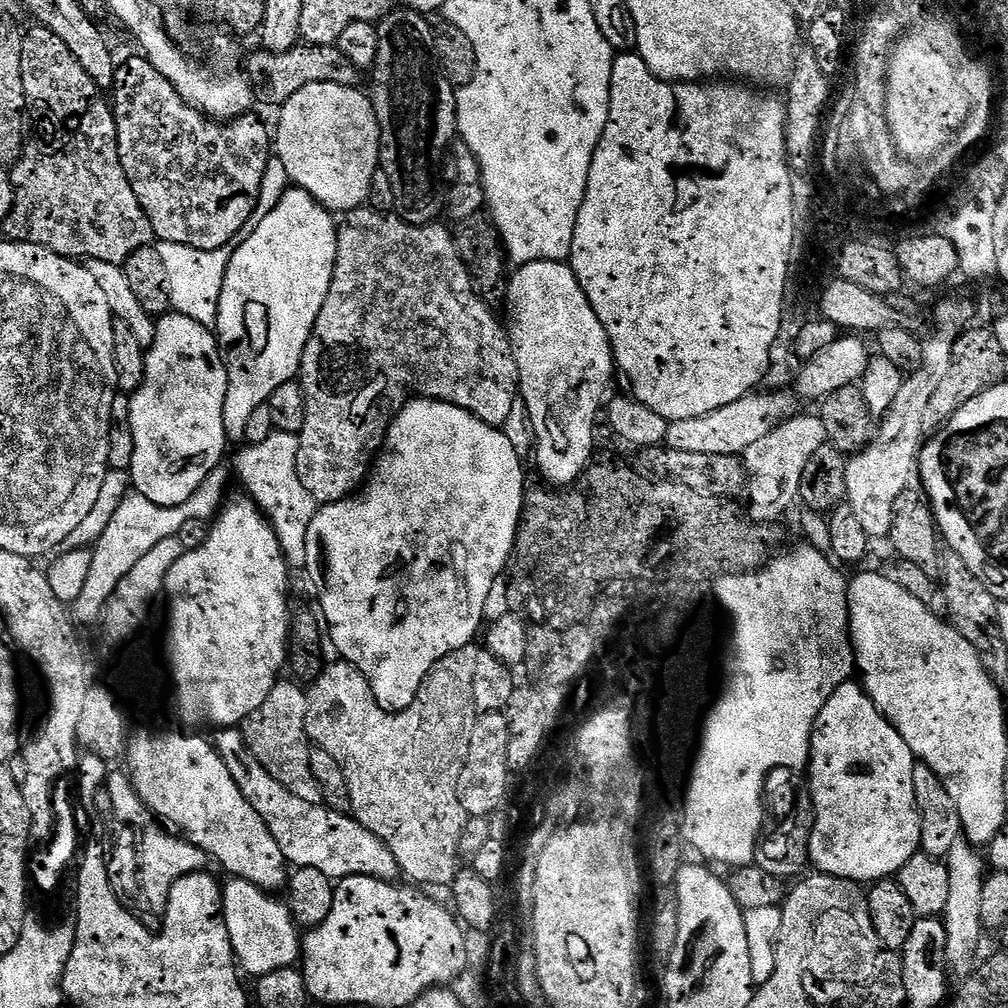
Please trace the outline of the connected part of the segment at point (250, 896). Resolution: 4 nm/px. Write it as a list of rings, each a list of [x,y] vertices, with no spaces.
[[[233,879],[232,884],[224,884],[222,888],[222,911],[224,913],[224,925],[228,931],[228,937],[232,943],[232,953],[236,956],[237,965],[249,972],[252,978],[265,976],[274,970],[291,968],[301,957],[302,946],[298,933],[298,925],[288,912],[287,903],[283,899],[275,900],[275,895],[269,894],[261,888],[255,888],[253,884],[245,880]]]

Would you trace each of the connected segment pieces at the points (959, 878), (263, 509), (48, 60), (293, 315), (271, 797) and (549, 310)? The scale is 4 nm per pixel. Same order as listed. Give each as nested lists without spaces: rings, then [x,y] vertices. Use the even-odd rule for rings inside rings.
[[[957,837],[951,843],[950,850],[944,857],[944,865],[947,870],[947,896],[946,904],[941,912],[940,919],[944,923],[944,929],[947,934],[947,946],[945,948],[945,959],[947,963],[952,964],[953,970],[960,975],[960,978],[966,978],[971,975],[976,959],[976,950],[980,944],[980,930],[984,928],[984,923],[981,918],[981,886],[984,881],[984,864],[983,857],[978,856],[979,852],[967,839]]]
[[[273,431],[272,435],[266,437],[262,442],[249,444],[241,447],[241,452],[236,456],[236,476],[244,483],[246,491],[252,495],[251,503],[266,517],[272,531],[276,534],[276,539],[281,545],[288,546],[292,536],[303,537],[306,527],[305,521],[300,521],[300,512],[296,509],[296,492],[298,496],[298,485],[296,483],[296,451],[300,445],[299,439],[291,432]]]
[[[32,26],[28,36],[26,32],[22,39],[22,90],[24,91],[24,103],[30,109],[30,112],[32,108],[33,114],[38,119],[44,120],[44,125],[40,128],[40,148],[44,153],[37,158],[36,168],[20,168],[17,172],[14,172],[12,176],[14,199],[8,217],[2,222],[3,235],[9,240],[16,241],[17,244],[37,244],[43,248],[48,248],[59,256],[79,258],[84,262],[101,260],[104,264],[120,266],[123,265],[126,258],[130,258],[130,254],[134,254],[134,250],[149,247],[153,243],[154,237],[150,222],[122,170],[122,162],[116,145],[116,119],[112,117],[111,107],[107,103],[100,104],[100,100],[96,96],[84,96],[83,88],[87,84],[90,84],[90,77],[82,70],[82,66],[74,58],[74,54],[70,54],[70,50],[66,46],[66,42],[62,42],[62,38],[58,38],[49,28],[43,26]]]
[[[295,186],[289,189],[289,192],[281,194],[280,201],[260,221],[255,221],[256,229],[252,233],[249,231],[235,245],[224,275],[214,335],[233,389],[271,390],[289,383],[299,373],[308,335],[322,310],[322,302],[326,302],[332,281],[332,267],[336,264],[337,221],[333,213],[316,203],[306,190]]]
[[[219,729],[217,733],[215,738],[212,738],[216,752],[222,758],[231,778],[242,792],[242,796],[246,798],[246,802],[250,803],[258,816],[267,824],[287,865],[295,869],[319,870],[326,877],[330,877],[333,882],[354,876],[373,876],[376,880],[392,882],[396,880],[395,876],[401,875],[398,862],[394,858],[394,854],[390,854],[386,842],[382,842],[377,836],[370,834],[370,830],[366,830],[366,826],[359,824],[355,817],[324,808],[322,804],[306,802],[297,795],[291,794],[290,790],[286,790],[272,775],[267,774],[265,768],[249,755],[243,740],[240,739],[239,729]]]
[[[539,260],[519,265],[515,271],[506,284],[506,335],[520,379],[518,396],[522,404],[524,400],[536,439],[536,464],[549,485],[572,486],[593,459],[592,419],[605,403],[604,391],[614,373],[612,350],[567,263]]]

